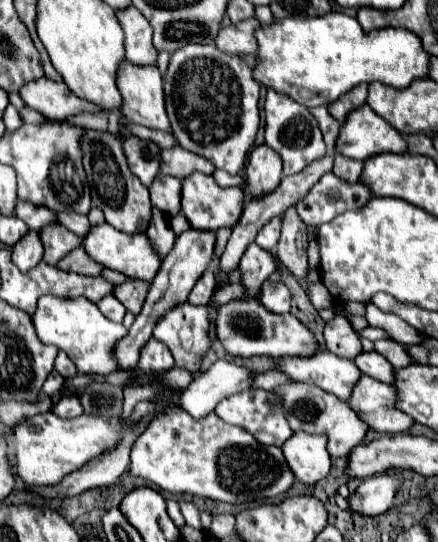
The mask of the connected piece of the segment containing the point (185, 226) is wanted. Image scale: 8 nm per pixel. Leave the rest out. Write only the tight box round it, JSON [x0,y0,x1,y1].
[169,213,190,236]

